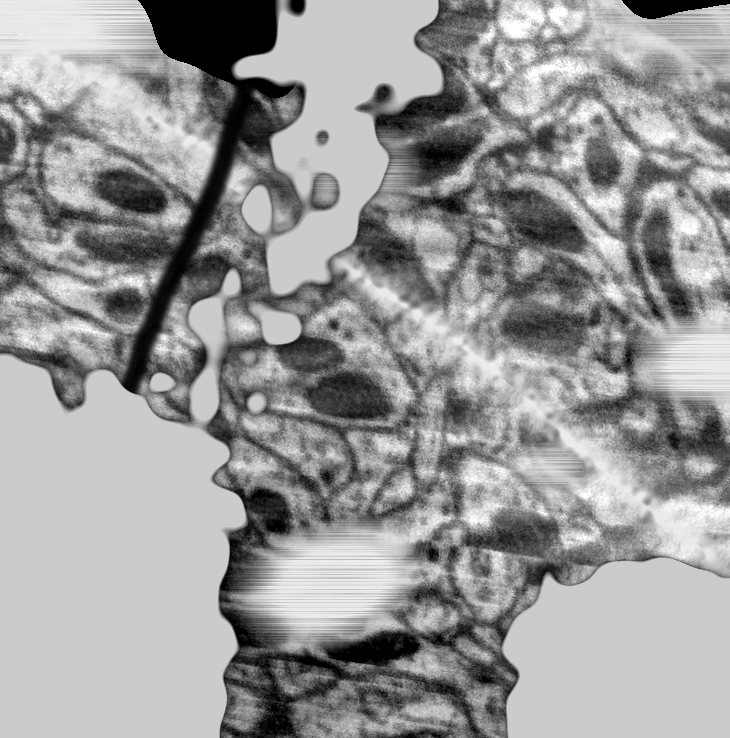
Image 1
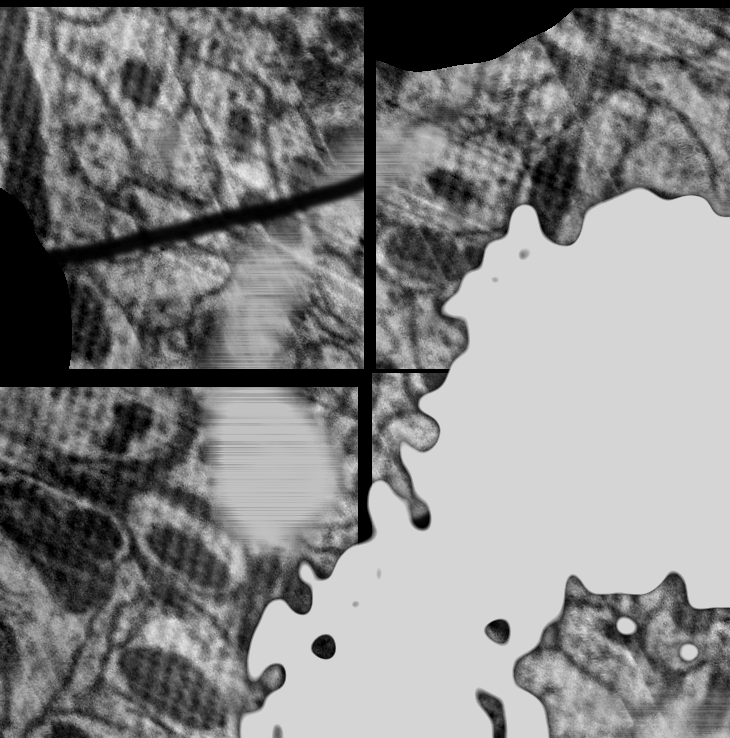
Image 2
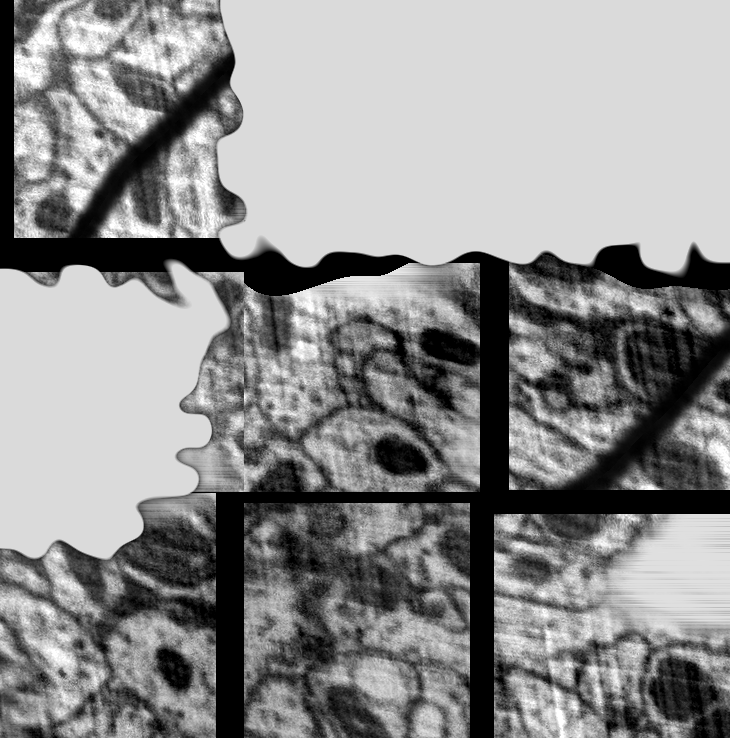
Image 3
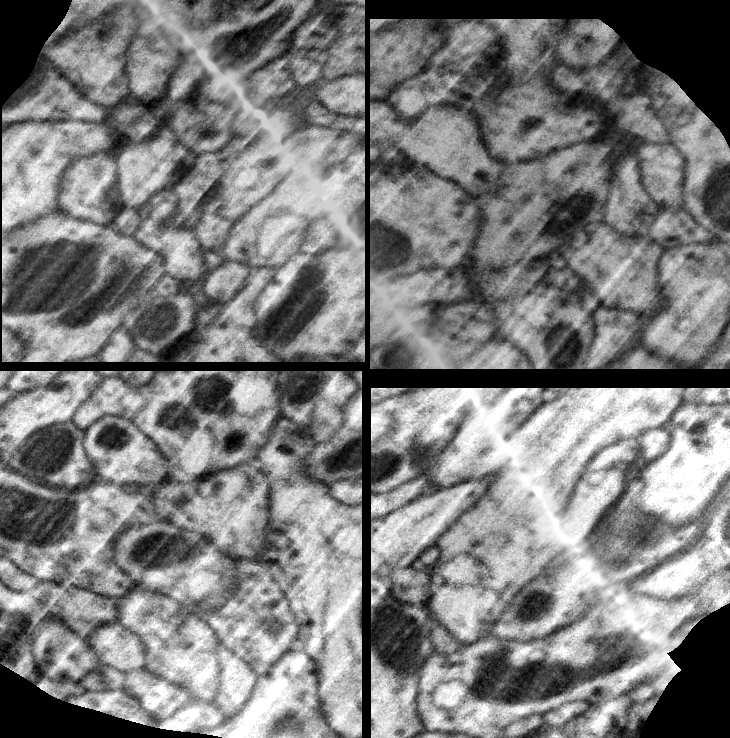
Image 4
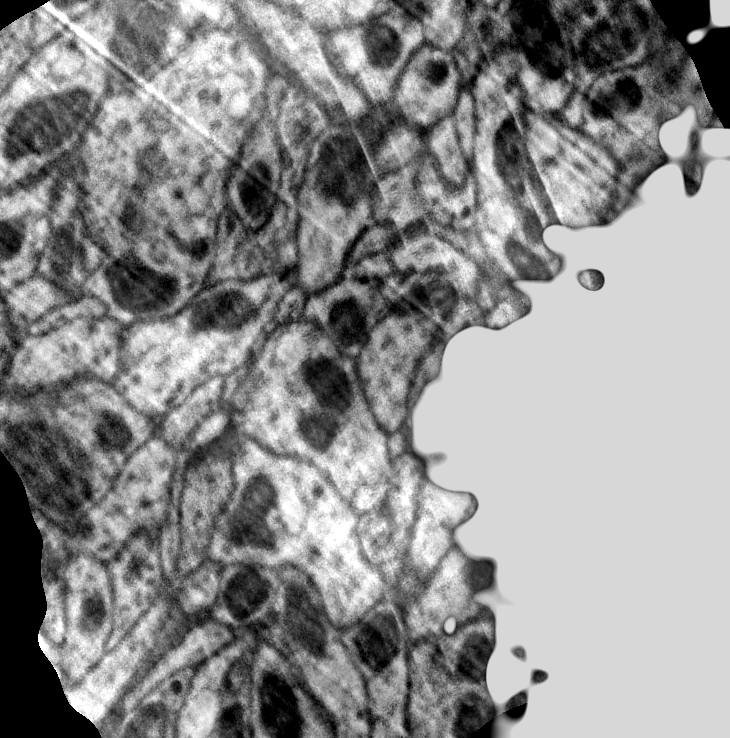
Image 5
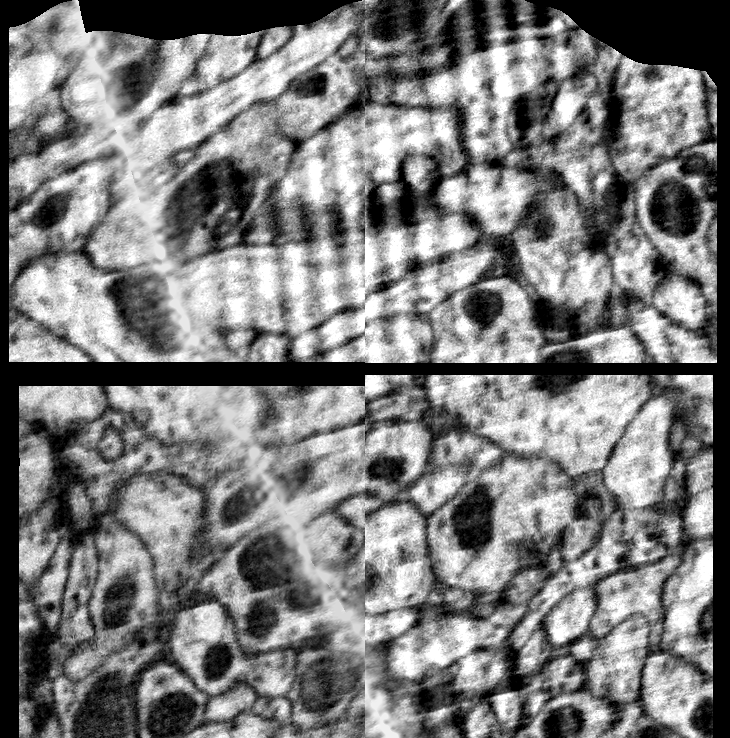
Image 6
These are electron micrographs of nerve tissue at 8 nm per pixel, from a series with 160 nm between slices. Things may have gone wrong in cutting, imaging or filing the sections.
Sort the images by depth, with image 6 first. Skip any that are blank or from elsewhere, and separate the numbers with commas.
6, 4, 3, 2, 1, 5

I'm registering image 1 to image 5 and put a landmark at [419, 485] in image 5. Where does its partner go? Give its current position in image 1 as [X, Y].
[178, 412]

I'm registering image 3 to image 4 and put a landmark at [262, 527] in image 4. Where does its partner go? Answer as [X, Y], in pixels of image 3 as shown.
[297, 668]

